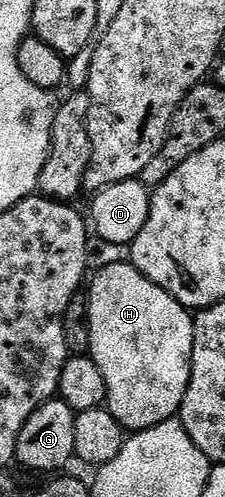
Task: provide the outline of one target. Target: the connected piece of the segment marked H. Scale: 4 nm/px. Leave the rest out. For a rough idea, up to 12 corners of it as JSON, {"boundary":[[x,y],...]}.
{"boundary":[[131,262],[86,287],[90,358],[129,432],[179,412],[194,319]]}

